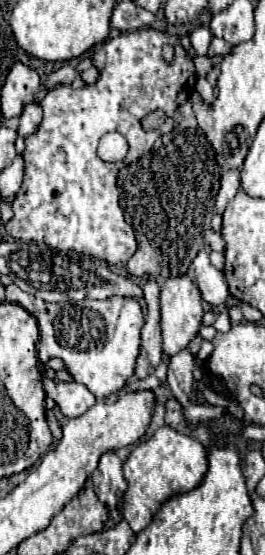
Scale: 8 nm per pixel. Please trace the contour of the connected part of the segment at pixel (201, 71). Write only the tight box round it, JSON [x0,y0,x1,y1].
[193,56,223,77]

